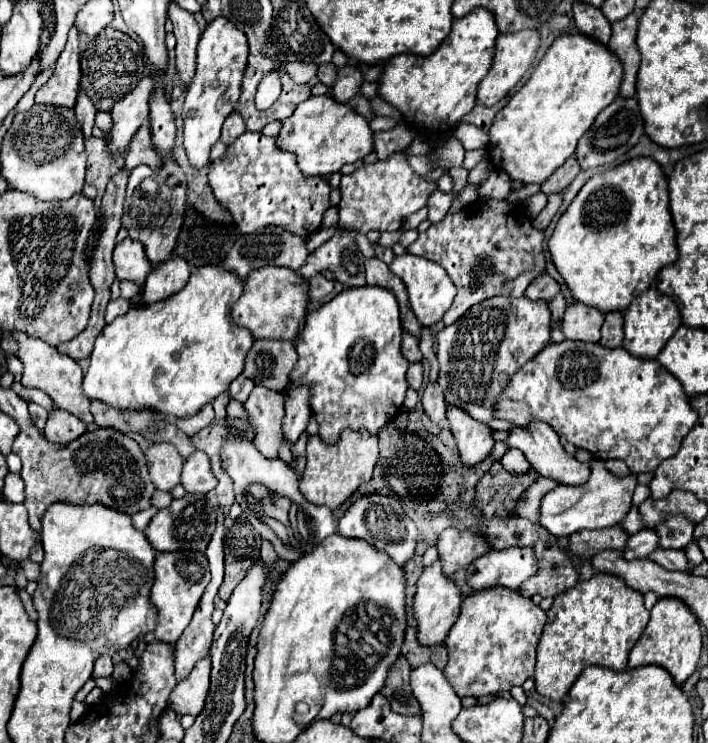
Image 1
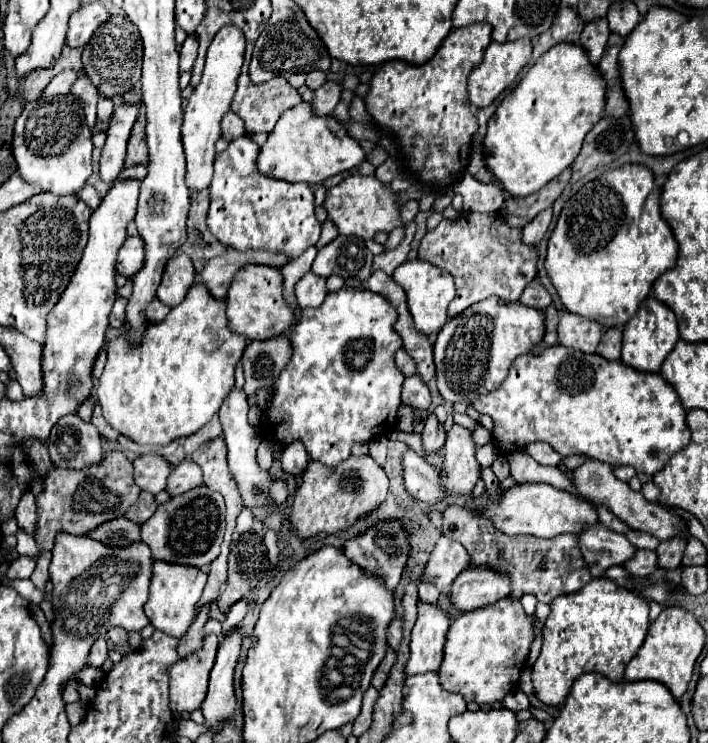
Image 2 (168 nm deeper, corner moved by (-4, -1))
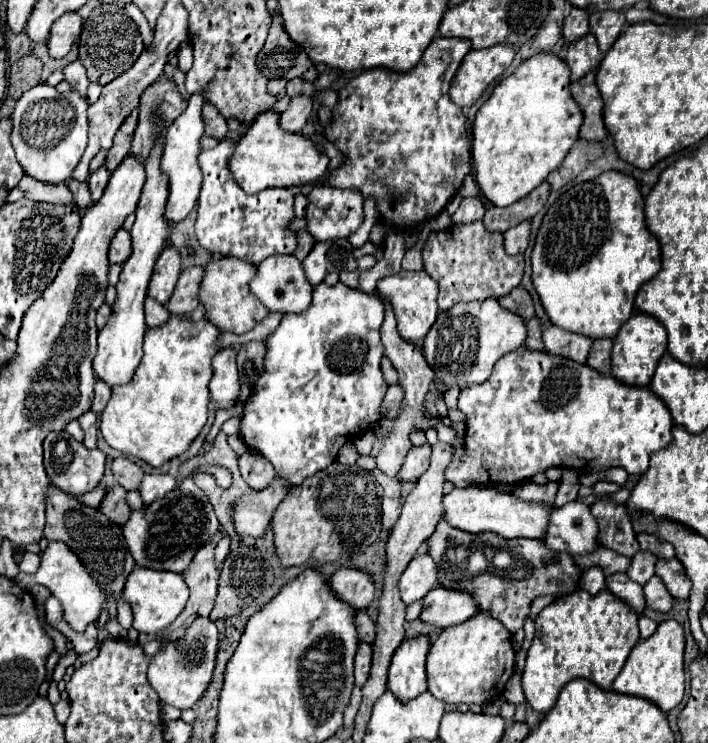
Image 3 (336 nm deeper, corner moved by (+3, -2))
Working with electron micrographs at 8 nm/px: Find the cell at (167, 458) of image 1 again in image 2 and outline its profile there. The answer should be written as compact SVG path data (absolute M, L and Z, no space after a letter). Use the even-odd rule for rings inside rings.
M141 455L133 461L135 465L135 483L153 495L165 491L167 477L171 475L173 465L161 455Z

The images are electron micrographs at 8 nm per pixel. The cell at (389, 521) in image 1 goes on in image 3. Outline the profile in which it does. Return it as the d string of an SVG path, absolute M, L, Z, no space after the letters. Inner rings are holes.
M340 568L330 580L330 590L356 612L364 610L374 600L374 584L370 576L354 568Z

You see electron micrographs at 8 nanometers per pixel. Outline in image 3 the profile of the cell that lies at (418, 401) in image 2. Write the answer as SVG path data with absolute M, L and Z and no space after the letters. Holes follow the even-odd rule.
M388 386L388 392L384 394L384 400L382 400L382 408L380 408L380 414L382 418L392 418L396 416L396 412L400 410L400 404L402 404L402 398L404 398L404 390L400 386Z

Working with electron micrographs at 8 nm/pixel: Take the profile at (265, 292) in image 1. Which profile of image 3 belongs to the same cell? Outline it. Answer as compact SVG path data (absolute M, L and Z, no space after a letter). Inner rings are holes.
M232 256L214 258L206 264L198 296L206 308L208 320L216 328L232 330L234 334L244 334L250 328L254 328L256 322L260 322L268 314L268 308L264 308L264 304L260 304L260 300L256 300L256 296L252 296L248 290L248 282L254 274L256 274L256 266L252 266L244 260L236 260Z

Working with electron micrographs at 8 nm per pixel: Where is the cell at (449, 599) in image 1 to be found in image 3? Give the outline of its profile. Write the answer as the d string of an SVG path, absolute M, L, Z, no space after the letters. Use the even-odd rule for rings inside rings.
M428 636L404 640L394 652L388 690L398 696L400 702L408 702L426 692L426 654L430 648Z

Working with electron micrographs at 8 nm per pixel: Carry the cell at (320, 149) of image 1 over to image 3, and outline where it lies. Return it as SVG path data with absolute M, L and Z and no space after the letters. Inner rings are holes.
M262 112L250 124L250 128L238 138L236 150L230 156L230 172L236 184L246 194L258 194L266 188L290 188L302 186L306 182L318 180L328 168L328 156L316 150L316 144L310 138L300 134L284 132L278 122L280 114Z

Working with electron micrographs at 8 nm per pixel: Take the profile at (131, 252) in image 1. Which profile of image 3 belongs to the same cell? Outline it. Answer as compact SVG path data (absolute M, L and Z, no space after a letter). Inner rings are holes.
M118 230L110 242L110 252L108 252L108 260L110 264L124 264L128 260L132 252L132 242L130 242L130 232L126 230Z

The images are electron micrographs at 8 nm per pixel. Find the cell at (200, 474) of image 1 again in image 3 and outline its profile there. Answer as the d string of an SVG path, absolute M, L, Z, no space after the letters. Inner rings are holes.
M146 474L140 484L142 502L148 506L158 498L164 498L168 492L176 488L176 478L170 474Z

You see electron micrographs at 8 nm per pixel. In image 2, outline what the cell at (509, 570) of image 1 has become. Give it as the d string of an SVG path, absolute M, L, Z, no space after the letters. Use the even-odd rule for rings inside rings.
M469 567L451 585L451 601L459 611L473 611L507 597L511 577L493 567Z

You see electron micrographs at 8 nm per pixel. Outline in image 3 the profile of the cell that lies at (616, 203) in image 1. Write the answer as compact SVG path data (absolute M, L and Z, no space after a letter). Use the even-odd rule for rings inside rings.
M604 172L596 180L566 190L546 212L532 248L532 284L540 302L558 328L596 338L616 338L620 326L634 312L636 292L660 270L660 244L644 222L644 198L638 182L622 172Z

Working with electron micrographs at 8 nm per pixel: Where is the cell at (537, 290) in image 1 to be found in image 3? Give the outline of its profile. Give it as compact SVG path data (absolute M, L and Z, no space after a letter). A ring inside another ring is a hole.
M522 286L514 288L508 296L498 298L498 304L500 304L502 308L506 308L506 310L518 314L518 316L524 318L524 320L530 320L530 318L534 316L534 304L532 304L532 298L530 298L530 294L528 294Z

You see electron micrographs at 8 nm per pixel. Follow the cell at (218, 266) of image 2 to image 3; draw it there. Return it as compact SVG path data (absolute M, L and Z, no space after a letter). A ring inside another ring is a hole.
M192 266L180 274L176 288L172 292L172 298L166 304L170 314L176 314L192 322L202 320L204 306L198 300L198 286L200 286L202 274L204 274L202 266Z

